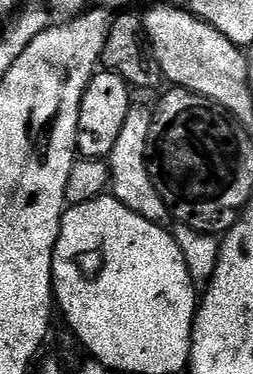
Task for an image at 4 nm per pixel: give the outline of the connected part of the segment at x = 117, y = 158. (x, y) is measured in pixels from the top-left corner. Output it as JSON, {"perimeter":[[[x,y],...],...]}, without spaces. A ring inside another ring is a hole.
{"perimeter":[[[132,103],[128,110],[127,119],[123,122],[122,133],[115,142],[114,149],[107,157],[109,165],[111,194],[119,202],[123,202],[129,210],[135,211],[140,217],[159,225],[170,221],[169,208],[163,202],[160,194],[151,182],[146,158],[146,146],[149,141],[150,126],[153,121],[152,109],[143,104]]]}

